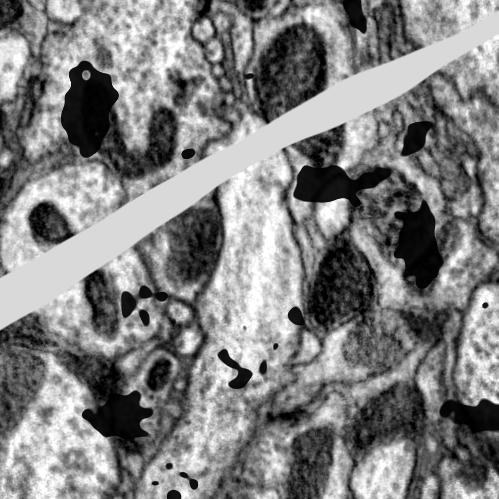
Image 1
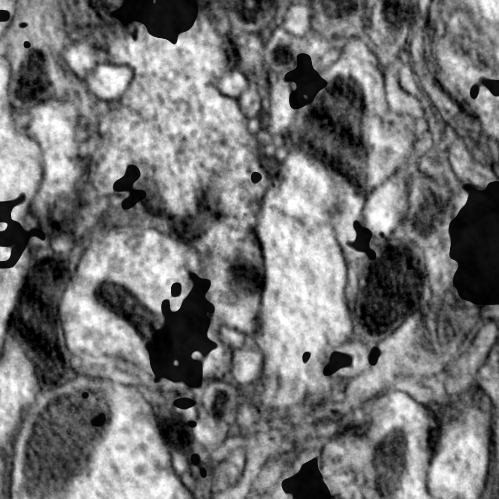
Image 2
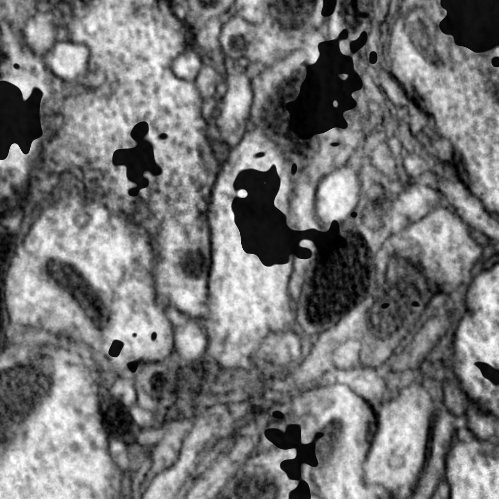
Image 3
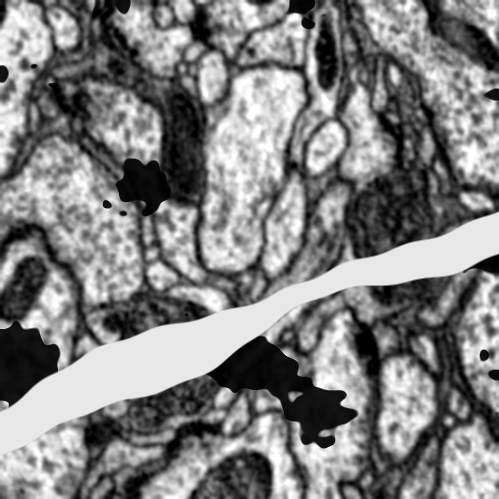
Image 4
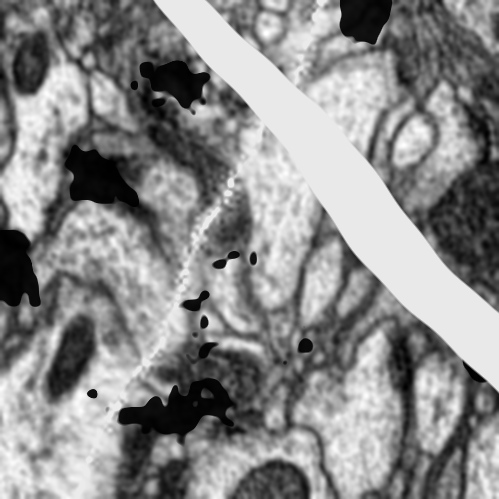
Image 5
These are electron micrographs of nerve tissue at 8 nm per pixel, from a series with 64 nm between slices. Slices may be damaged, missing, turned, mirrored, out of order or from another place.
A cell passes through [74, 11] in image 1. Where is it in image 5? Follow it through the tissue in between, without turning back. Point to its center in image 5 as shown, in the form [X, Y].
[109, 100]

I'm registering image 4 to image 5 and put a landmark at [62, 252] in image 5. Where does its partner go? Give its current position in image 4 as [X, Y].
[24, 188]

